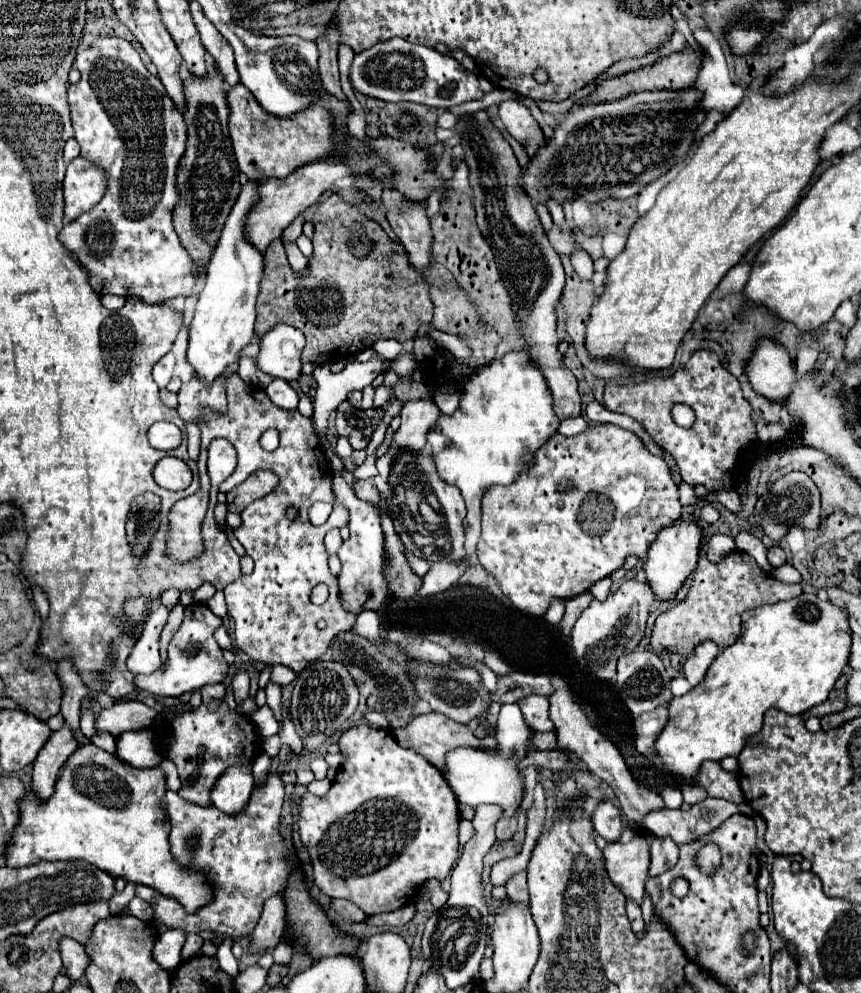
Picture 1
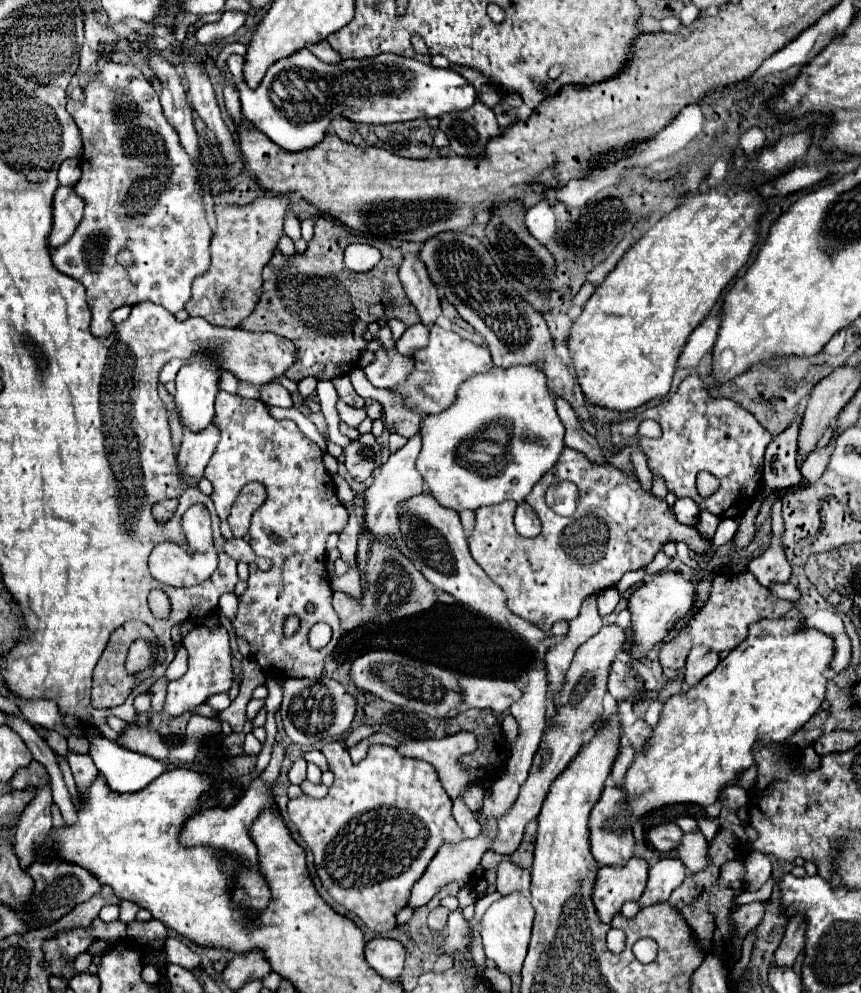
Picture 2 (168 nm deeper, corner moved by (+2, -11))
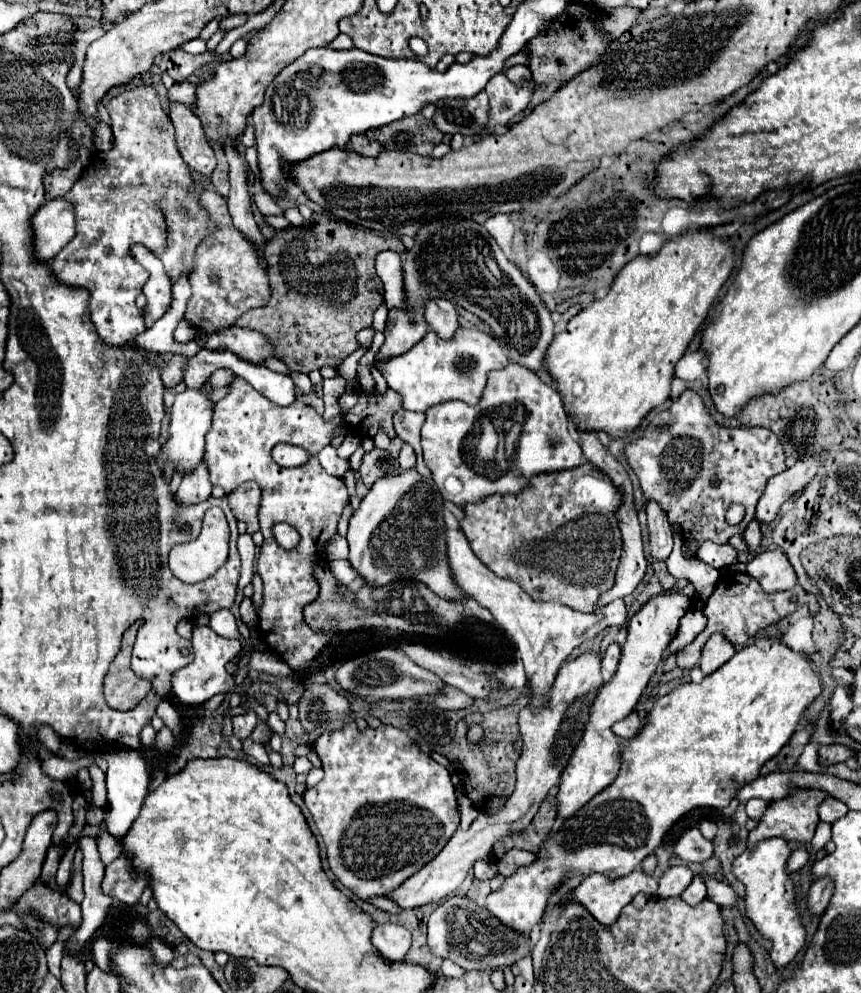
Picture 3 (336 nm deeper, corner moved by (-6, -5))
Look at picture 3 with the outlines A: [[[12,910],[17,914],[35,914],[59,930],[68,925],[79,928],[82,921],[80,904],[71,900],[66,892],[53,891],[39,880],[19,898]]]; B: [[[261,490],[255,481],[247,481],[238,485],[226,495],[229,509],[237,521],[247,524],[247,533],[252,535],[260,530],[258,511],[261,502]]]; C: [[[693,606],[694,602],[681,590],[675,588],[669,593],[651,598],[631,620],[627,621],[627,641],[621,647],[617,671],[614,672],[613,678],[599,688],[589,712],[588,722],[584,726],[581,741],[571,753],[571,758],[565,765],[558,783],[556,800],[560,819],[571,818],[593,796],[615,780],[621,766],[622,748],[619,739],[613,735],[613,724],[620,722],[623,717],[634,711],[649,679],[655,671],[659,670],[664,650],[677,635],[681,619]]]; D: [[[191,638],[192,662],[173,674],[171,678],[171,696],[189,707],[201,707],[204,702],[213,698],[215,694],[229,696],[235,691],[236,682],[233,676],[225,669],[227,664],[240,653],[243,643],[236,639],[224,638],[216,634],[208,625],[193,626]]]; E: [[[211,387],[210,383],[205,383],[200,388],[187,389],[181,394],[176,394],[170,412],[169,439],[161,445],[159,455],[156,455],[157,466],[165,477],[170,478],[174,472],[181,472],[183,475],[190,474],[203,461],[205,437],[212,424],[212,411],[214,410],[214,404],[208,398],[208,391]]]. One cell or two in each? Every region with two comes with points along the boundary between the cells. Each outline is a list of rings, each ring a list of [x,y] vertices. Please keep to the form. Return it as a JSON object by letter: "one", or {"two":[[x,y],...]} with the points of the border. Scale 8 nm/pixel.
{"A":"one","B":"one","C":"one","D":"one","E":"one"}

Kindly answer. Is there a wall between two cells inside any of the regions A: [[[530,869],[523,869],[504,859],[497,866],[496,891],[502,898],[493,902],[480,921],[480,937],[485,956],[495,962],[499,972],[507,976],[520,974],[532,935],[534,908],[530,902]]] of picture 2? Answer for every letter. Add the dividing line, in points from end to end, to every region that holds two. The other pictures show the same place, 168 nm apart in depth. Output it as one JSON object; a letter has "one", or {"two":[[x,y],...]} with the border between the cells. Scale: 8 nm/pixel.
{"A":{"two":[[502,896],[518,891],[529,897]]}}

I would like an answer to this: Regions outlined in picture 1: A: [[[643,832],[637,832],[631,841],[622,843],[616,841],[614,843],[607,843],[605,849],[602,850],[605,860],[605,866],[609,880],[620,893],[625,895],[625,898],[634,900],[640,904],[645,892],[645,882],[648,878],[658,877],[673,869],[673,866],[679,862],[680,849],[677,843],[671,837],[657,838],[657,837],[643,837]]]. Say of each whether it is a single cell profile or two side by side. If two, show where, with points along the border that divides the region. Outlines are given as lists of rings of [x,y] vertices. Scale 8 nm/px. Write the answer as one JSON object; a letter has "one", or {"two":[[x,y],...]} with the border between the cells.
{"A":{"two":[[649,839],[649,866],[647,872],[649,877]]}}

